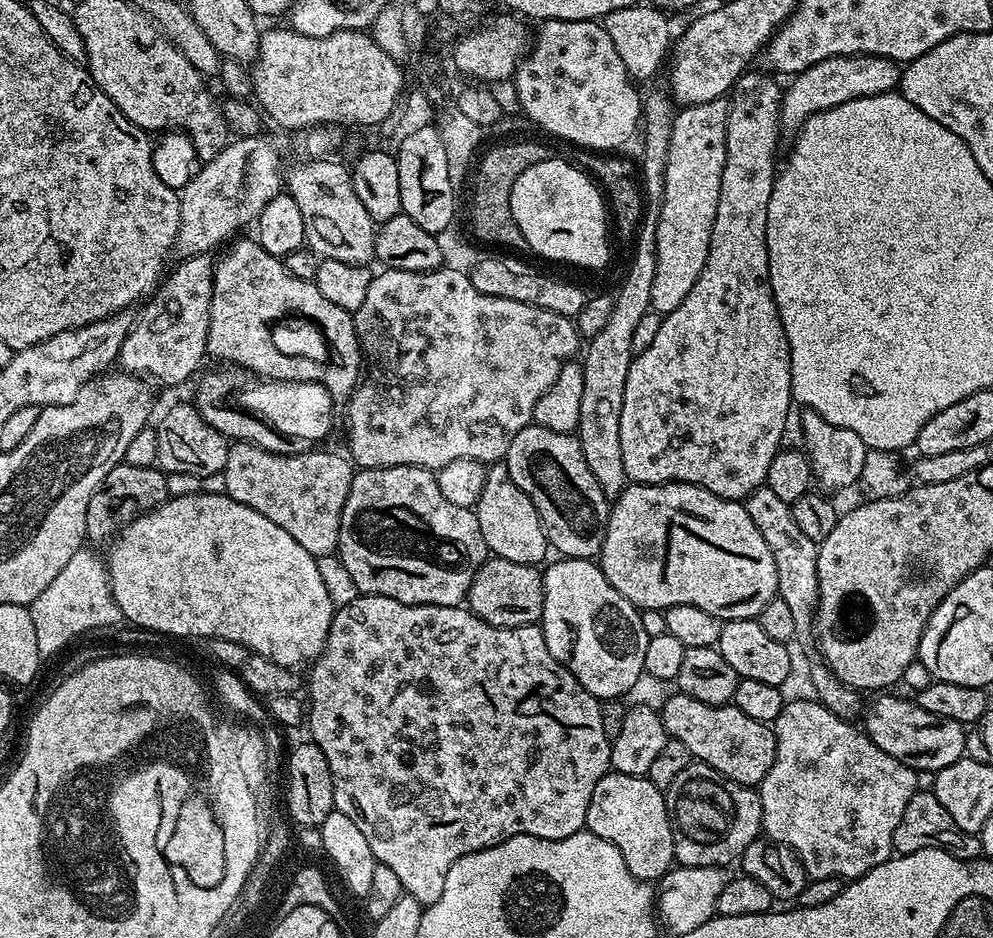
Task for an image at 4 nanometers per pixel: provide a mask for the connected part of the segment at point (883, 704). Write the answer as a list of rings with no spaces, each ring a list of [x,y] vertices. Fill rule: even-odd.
[[[884,694],[868,712],[866,731],[869,738],[888,754],[898,757],[910,768],[922,771],[941,772],[946,766],[958,762],[966,754],[968,744],[965,725],[957,720],[942,718],[922,710],[911,699],[899,700]]]

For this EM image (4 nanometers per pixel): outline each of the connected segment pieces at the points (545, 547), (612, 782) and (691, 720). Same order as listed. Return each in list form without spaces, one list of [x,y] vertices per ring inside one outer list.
[[[496,462],[488,468],[486,486],[482,486],[474,511],[482,538],[493,557],[537,566],[545,563],[544,555],[550,552],[550,545],[544,533],[544,523],[538,518],[538,510],[534,510],[534,502],[514,486],[507,463]]]
[[[611,770],[605,774],[598,782],[598,786],[594,786],[594,794],[590,794],[590,806],[586,810],[586,828],[587,831],[598,834],[598,838],[602,838],[606,842],[610,842],[618,850],[618,854],[622,854],[622,858],[626,862],[626,866],[640,880],[649,882],[659,881],[661,876],[665,876],[668,869],[673,867],[676,858],[676,833],[674,831],[674,821],[668,811],[668,802],[665,793],[658,786],[654,786],[654,782],[650,782],[647,776],[631,776],[630,774],[622,774],[621,772],[613,772]]]
[[[675,694],[662,707],[669,737],[683,742],[699,763],[709,764],[726,778],[739,784],[759,786],[776,757],[776,733],[769,725],[742,714],[728,704],[703,704],[683,694]]]

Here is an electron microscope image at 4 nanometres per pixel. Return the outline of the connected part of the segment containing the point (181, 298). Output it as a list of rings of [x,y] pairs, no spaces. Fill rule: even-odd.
[[[185,259],[177,272],[163,277],[162,283],[139,309],[140,316],[138,312],[126,342],[122,342],[119,367],[133,376],[161,380],[164,384],[184,384],[196,371],[199,373],[200,363],[206,360],[208,351],[213,294],[214,286],[208,288],[208,272]]]

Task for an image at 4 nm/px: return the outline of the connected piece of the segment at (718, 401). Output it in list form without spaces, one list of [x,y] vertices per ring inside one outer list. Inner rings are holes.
[[[745,71],[736,79],[736,87],[730,93],[728,105],[728,129],[726,130],[726,162],[722,170],[722,186],[718,198],[718,214],[712,227],[710,250],[706,254],[706,266],[702,266],[702,274],[698,274],[698,282],[694,282],[694,290],[686,294],[682,306],[678,310],[667,313],[658,326],[658,335],[646,350],[635,353],[632,365],[626,377],[626,388],[622,401],[621,440],[622,459],[625,462],[627,479],[634,484],[693,484],[699,488],[710,490],[710,494],[718,494],[727,500],[743,501],[756,488],[768,479],[770,462],[774,462],[776,453],[782,447],[780,439],[784,436],[784,427],[788,424],[788,411],[794,405],[792,395],[792,355],[786,338],[786,330],[780,321],[780,311],[776,308],[776,298],[772,293],[772,282],[768,275],[768,203],[772,197],[772,185],[776,183],[776,147],[780,144],[780,101],[782,84],[775,75],[764,72]]]

